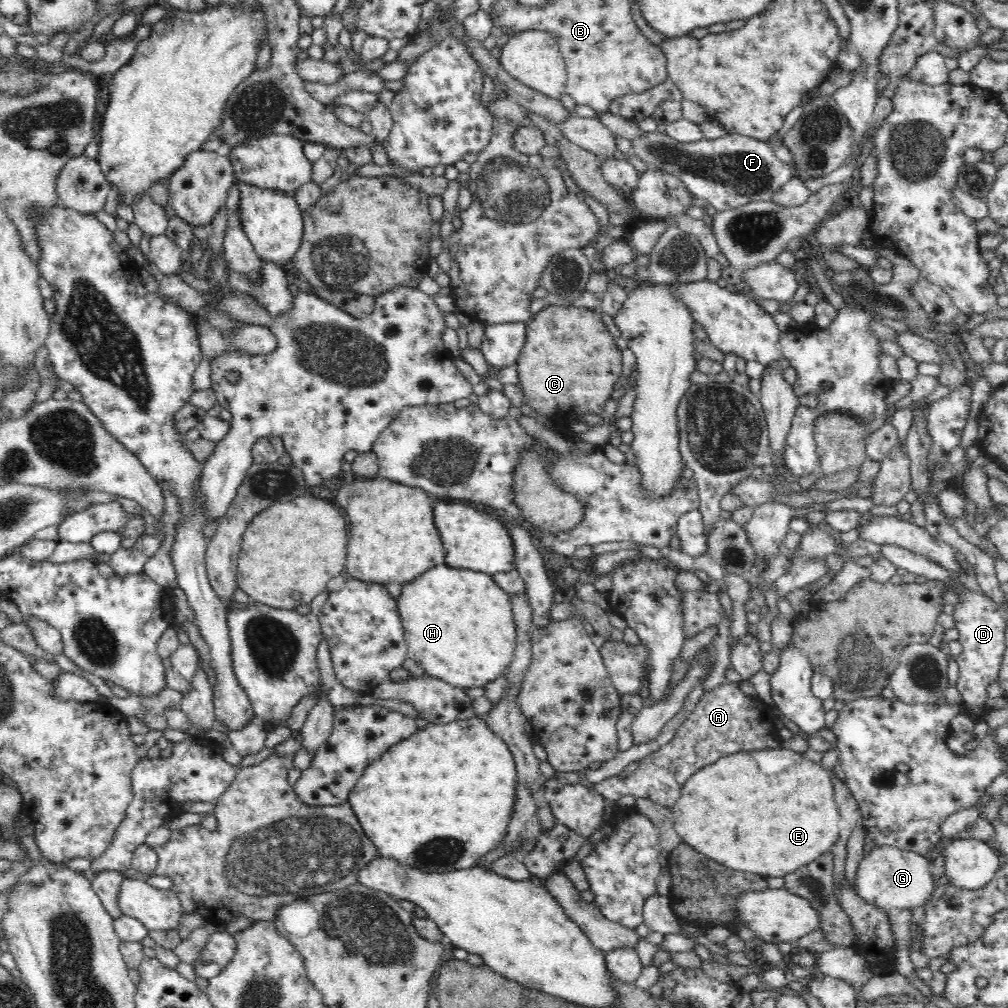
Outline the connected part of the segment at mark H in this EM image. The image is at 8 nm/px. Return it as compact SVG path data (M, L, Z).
M448 565L435 566L432 570L428 570L426 574L422 574L420 578L416 578L412 582L406 583L401 590L401 594L397 598L398 611L405 634L407 644L407 658L420 664L426 674L440 679L454 687L461 689L484 688L486 684L494 680L498 680L503 676L512 662L514 653L516 652L516 625L514 625L514 614L511 608L510 597L505 590L502 590L492 579L492 575L483 572L474 572L474 570L464 570L450 568Z

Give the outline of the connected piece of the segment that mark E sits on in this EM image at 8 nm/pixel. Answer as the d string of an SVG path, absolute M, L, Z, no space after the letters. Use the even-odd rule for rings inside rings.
M778 747L775 749L742 751L719 758L714 764L705 766L696 774L693 774L681 788L680 798L671 808L673 812L673 826L676 833L682 838L683 843L694 848L696 852L732 870L744 870L744 872L758 874L759 876L784 877L798 868L814 862L826 852L831 851L832 846L839 838L840 812L836 804L835 790L830 778L830 772L822 767L822 763L812 762L805 754Z

